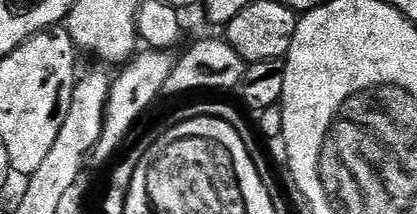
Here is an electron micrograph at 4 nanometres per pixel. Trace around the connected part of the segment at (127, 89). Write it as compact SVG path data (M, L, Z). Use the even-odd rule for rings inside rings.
M140 50L126 66L119 69L120 77L117 75L110 86L108 108L104 111L104 129L100 141L92 151L91 163L104 164L117 155L116 147L127 138L128 131L136 124L136 119L155 102L156 95L164 92L166 78L176 65L172 55L168 50Z

